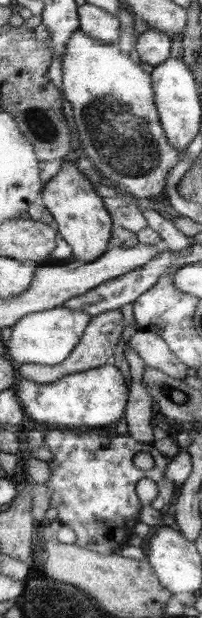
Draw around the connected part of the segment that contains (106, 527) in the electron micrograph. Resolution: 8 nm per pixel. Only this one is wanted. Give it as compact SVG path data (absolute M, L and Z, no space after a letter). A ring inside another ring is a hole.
M52 428L44 432L44 444L47 445L54 457L47 462L51 468L51 477L46 482L52 490L51 507L57 508L58 518L61 520L61 526L65 526L75 531L77 546L84 547L87 550L96 551L98 554L113 554L113 550L121 548L127 544L127 536L131 534L133 526L139 522L139 510L141 510L141 500L135 494L135 486L141 478L150 478L158 486L158 494L151 502L151 506L157 510L165 508L171 504L175 492L175 482L169 479L165 472L167 466L171 464L172 458L163 455L153 444L137 442L128 434L119 435L113 433L113 439L110 445L103 445L103 437L106 434L97 434L97 432L85 432L77 434L65 428ZM137 452L149 452L154 460L154 467L148 470L142 470L133 463L133 458Z

